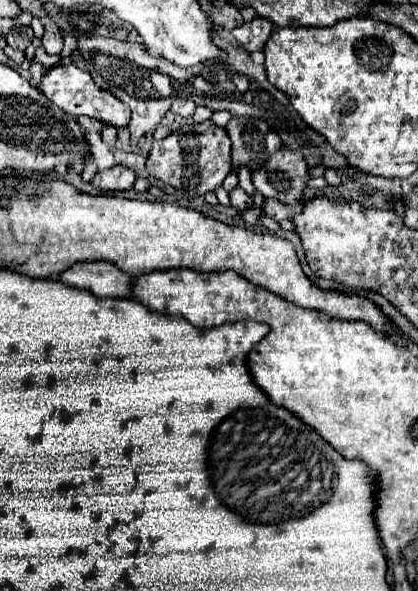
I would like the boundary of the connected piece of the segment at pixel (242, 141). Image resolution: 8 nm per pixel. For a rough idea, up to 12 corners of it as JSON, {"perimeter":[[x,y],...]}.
{"perimeter":[[232,118],[232,170],[222,186],[238,186],[242,166],[252,172],[282,148],[256,118]]}

